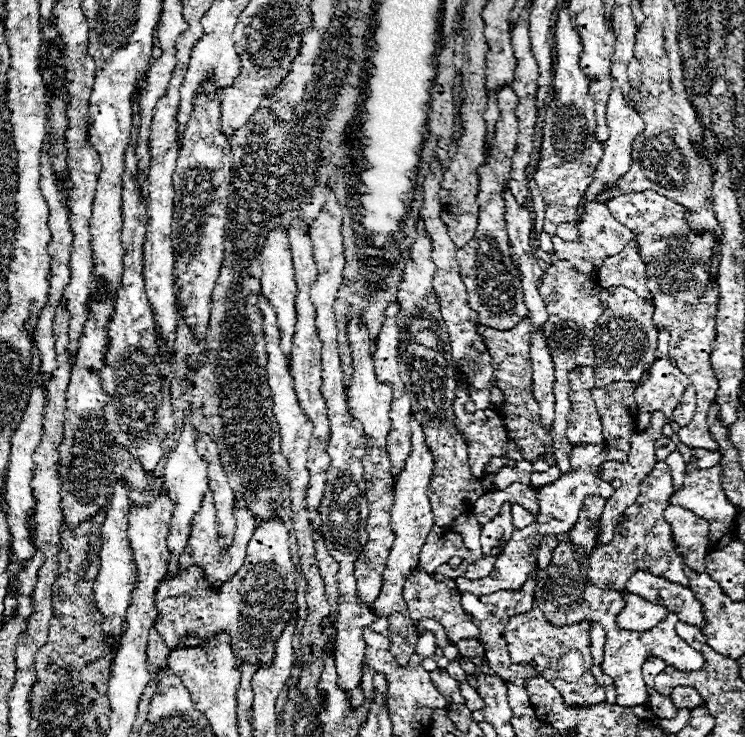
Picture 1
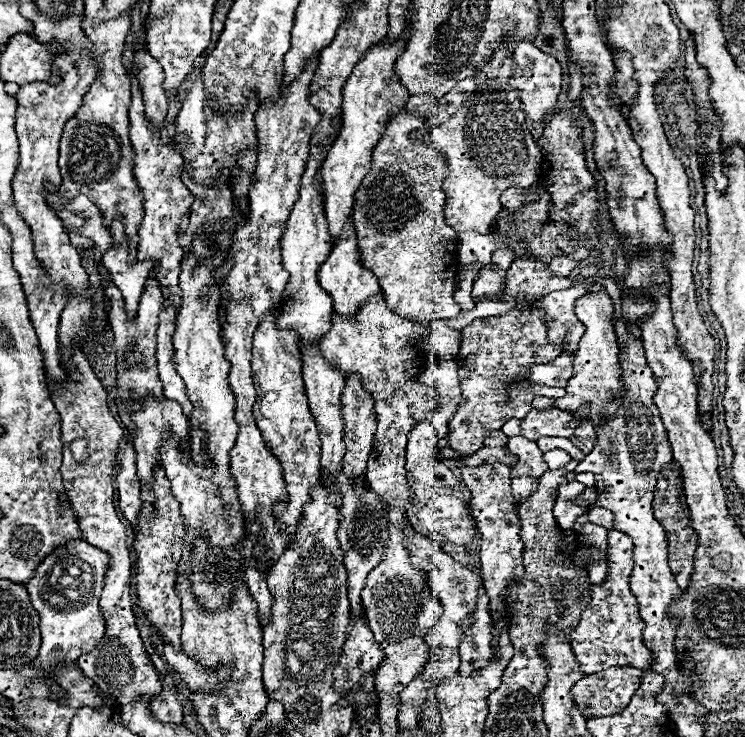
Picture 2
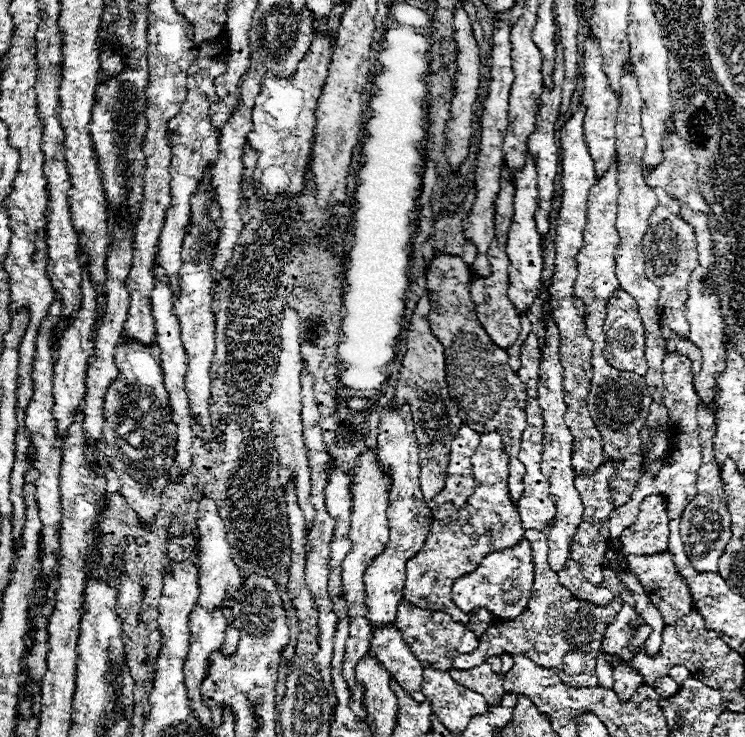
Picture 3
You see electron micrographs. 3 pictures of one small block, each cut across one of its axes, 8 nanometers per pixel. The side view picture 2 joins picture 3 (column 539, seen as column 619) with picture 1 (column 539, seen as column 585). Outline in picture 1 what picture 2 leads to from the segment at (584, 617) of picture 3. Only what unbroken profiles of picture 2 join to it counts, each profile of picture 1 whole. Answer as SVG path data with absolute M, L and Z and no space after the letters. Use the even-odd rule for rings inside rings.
M534 604L532 612L518 614L512 616L512 620L508 620L504 636L508 642L508 652L512 656L512 662L534 664L540 676L548 678L548 682L564 696L566 704L576 704L576 708L580 708L580 704L602 704L606 700L604 690L596 684L596 680L589 672L593 662L591 662L588 628L590 622L580 622L572 626L552 626L544 620L544 614Z

